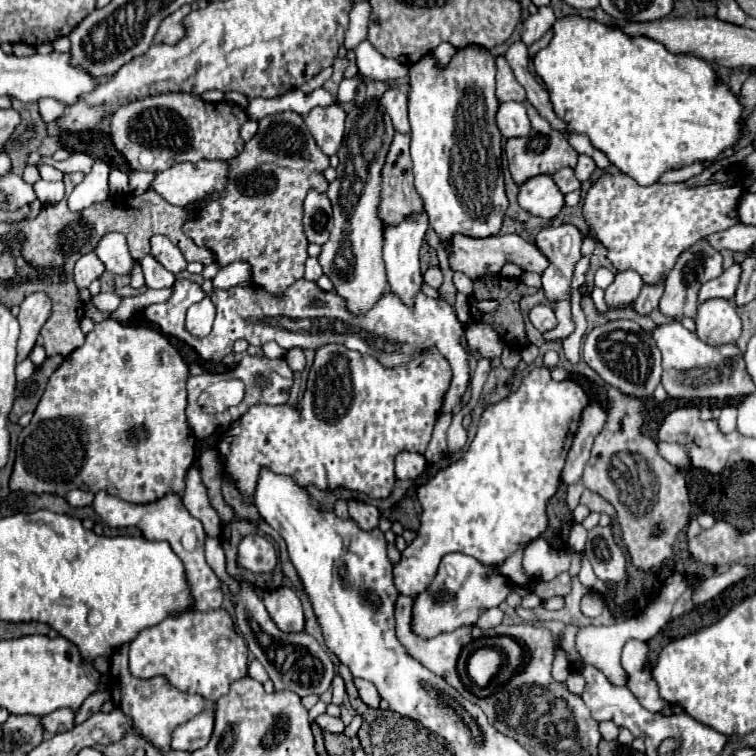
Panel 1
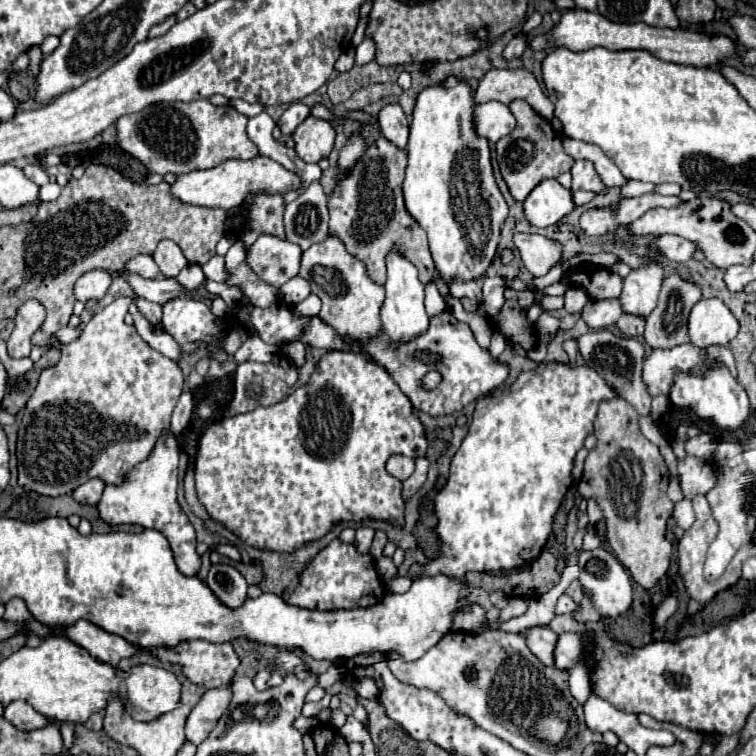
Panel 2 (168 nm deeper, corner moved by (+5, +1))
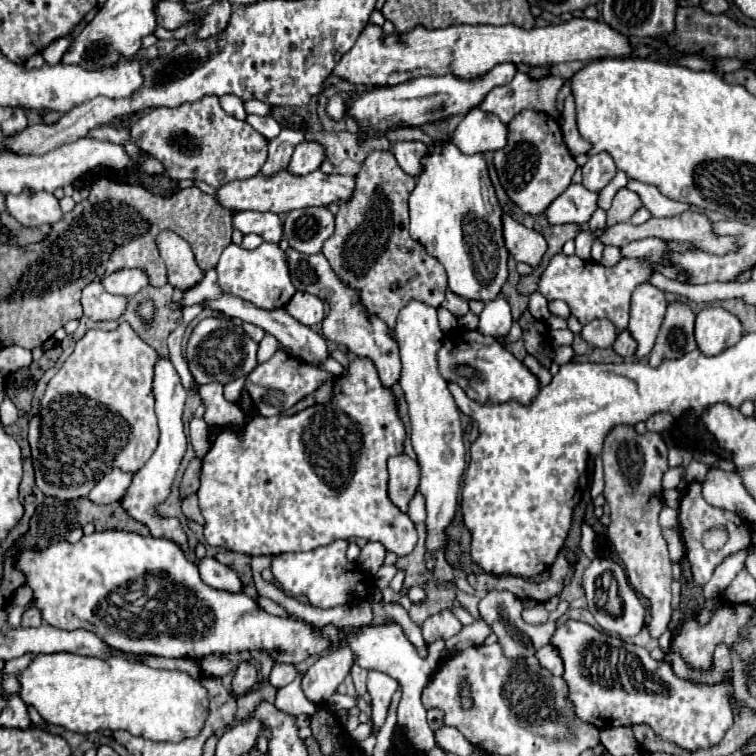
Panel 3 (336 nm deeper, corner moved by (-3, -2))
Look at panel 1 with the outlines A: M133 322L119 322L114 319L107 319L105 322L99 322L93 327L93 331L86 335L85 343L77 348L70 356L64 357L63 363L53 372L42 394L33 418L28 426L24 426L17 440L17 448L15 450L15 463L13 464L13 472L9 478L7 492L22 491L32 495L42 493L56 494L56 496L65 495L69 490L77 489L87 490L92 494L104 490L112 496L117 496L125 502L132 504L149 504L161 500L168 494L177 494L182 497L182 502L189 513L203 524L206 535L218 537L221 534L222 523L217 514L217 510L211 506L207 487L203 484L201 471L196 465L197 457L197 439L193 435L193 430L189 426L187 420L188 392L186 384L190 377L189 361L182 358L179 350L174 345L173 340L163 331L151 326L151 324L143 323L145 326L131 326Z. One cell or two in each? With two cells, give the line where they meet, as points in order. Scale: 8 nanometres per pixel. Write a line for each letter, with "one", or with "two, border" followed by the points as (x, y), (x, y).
A: two, border (194, 464), (186, 471), (184, 477), (185, 487), (182, 496)

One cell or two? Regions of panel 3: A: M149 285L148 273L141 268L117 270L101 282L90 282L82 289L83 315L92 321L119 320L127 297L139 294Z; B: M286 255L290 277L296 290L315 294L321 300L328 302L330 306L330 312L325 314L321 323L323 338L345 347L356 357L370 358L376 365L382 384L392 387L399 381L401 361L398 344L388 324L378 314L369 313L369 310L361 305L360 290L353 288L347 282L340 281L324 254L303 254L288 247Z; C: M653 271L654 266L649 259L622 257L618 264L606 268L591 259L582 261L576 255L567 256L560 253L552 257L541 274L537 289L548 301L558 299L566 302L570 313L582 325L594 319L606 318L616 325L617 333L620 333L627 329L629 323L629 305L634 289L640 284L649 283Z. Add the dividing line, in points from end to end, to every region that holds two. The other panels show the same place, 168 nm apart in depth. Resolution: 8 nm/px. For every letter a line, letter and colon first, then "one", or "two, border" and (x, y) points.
A: two, border (101, 282), (110, 293), (118, 293), (126, 297)
B: one
C: one

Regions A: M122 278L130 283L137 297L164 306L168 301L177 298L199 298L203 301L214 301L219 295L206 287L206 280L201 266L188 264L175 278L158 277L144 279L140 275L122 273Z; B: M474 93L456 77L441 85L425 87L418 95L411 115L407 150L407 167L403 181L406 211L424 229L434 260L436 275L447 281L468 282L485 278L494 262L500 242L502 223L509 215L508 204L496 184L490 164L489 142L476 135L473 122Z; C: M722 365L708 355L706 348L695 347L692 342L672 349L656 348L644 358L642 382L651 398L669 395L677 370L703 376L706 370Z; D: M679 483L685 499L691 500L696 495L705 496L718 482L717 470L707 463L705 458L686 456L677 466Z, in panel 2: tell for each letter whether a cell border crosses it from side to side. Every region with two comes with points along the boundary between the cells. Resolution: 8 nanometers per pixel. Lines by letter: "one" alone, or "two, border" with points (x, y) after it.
A: two, border (175, 277), (182, 285), (188, 288), (195, 287), (204, 280)
B: one
C: one
D: one

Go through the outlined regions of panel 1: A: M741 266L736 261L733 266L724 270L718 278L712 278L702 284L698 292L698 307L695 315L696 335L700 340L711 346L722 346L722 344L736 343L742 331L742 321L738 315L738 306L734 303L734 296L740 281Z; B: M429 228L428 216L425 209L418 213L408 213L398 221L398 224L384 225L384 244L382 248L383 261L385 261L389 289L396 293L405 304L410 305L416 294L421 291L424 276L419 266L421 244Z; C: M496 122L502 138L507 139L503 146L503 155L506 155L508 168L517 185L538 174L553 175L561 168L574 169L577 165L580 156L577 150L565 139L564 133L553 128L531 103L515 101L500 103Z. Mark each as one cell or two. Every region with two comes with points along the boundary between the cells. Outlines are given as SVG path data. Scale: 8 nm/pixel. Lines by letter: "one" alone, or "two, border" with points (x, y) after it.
A: two, border (733, 301), (724, 297), (711, 297), (698, 303)
B: one
C: two, border (526, 103), (527, 117), (530, 124), (528, 134), (507, 139)

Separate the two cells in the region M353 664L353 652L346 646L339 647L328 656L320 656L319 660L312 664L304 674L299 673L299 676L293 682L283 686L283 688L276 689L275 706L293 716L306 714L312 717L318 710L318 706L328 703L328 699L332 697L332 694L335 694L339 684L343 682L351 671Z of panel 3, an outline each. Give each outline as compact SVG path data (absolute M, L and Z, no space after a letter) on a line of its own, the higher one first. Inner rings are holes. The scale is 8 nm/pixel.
M346 646L339 647L328 656L320 656L303 674L302 693L317 706L328 703L328 699L335 694L353 664L353 652Z
M302 673L290 684L283 686L283 688L276 689L276 700L274 700L275 706L288 714L297 716L300 714L306 714L312 717L318 710L317 704L310 702L306 699L306 696L302 693L301 679Z

